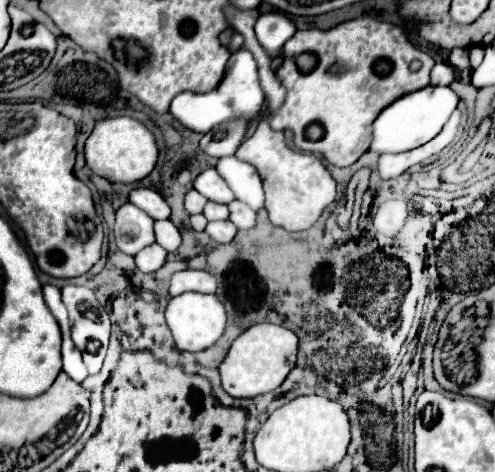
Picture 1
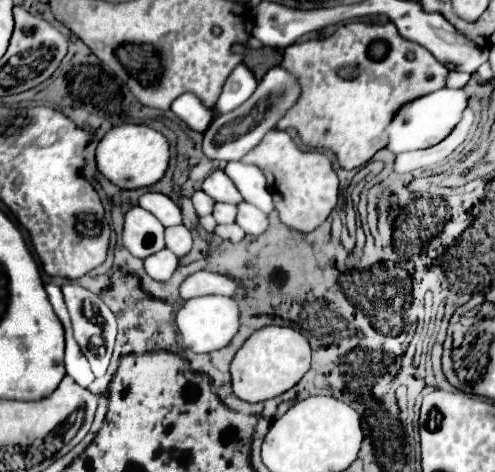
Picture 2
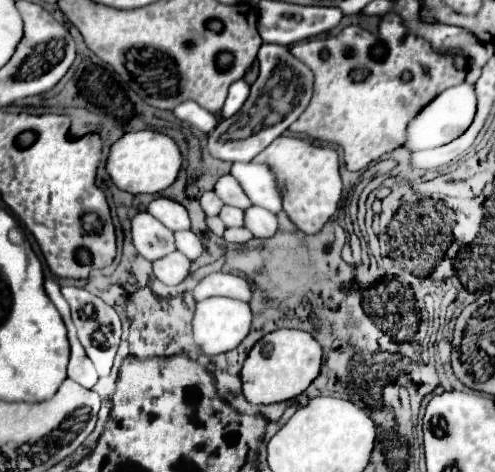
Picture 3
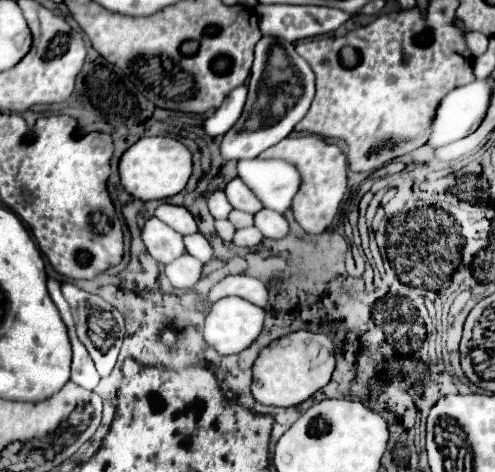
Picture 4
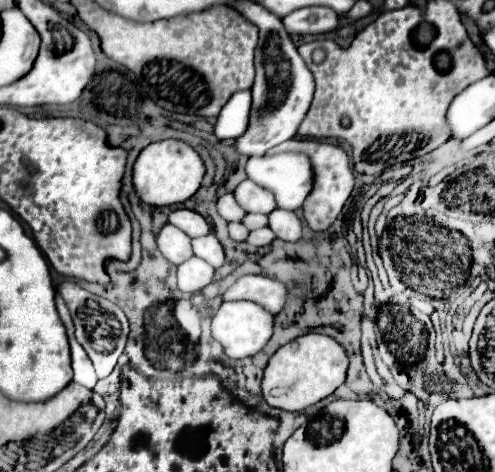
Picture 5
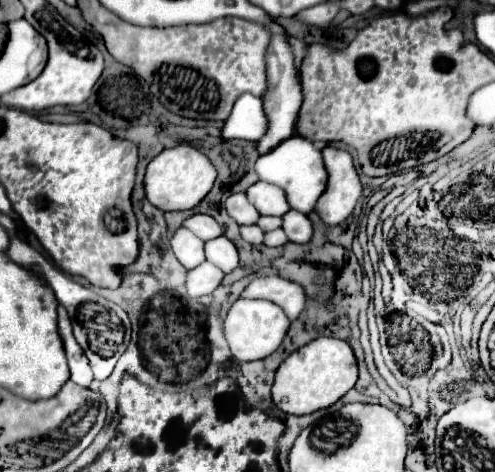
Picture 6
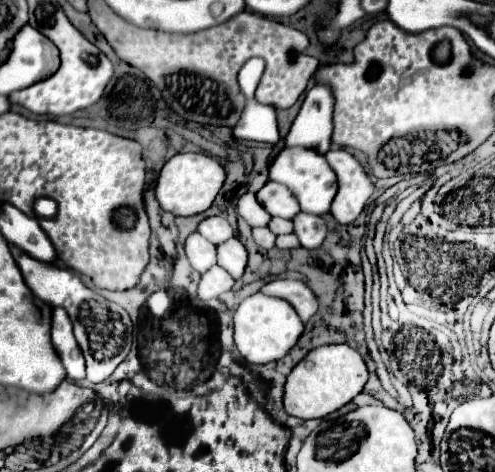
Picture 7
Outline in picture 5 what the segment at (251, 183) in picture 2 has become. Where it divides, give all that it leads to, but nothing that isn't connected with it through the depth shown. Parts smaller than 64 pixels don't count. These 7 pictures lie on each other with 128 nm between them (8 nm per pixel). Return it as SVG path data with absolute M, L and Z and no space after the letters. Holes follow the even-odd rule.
M280 152L274 156L252 156L246 164L246 174L250 180L260 184L262 188L268 188L270 192L274 192L278 208L284 208L284 210L302 208L302 204L314 184L312 164L310 164L308 156L302 152Z

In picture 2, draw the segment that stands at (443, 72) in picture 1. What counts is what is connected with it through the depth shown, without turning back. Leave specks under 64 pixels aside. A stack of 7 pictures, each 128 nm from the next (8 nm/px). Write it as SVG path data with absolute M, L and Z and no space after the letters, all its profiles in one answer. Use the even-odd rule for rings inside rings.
M450 72L450 76L448 76L448 88L462 88L462 86L466 86L466 82L470 80L471 75L464 72Z

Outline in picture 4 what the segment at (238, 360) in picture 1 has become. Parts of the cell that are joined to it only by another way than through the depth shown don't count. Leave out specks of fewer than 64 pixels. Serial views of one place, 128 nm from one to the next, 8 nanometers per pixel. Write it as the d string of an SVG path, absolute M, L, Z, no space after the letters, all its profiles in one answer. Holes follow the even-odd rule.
M298 330L284 338L274 340L260 352L252 368L254 372L252 394L264 406L284 406L284 408L298 406L330 382L334 368L336 368L334 342L330 342L326 334Z

